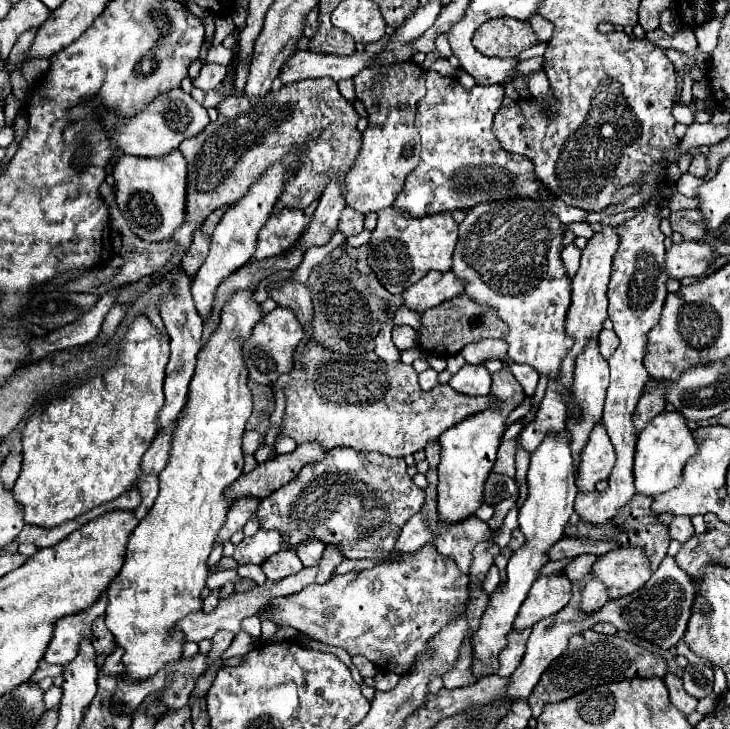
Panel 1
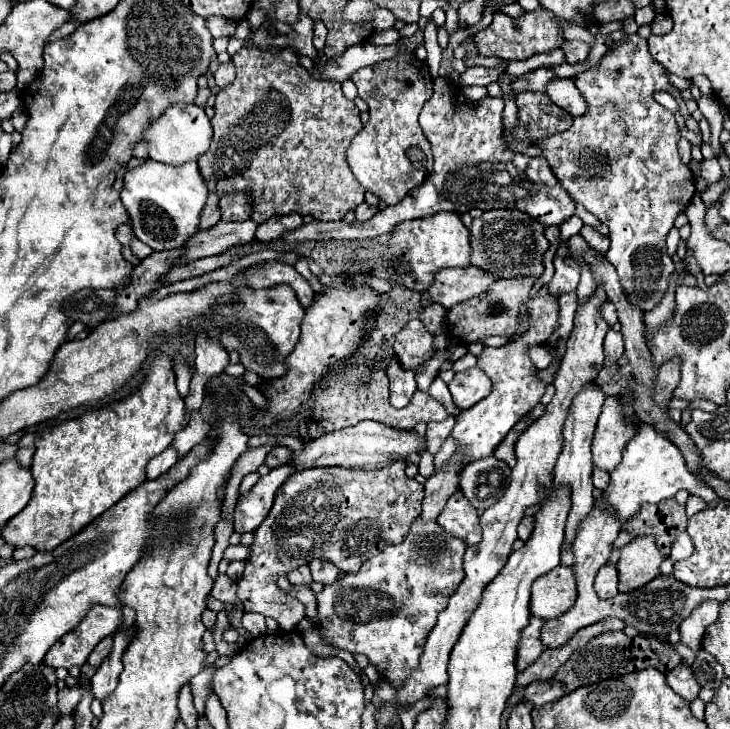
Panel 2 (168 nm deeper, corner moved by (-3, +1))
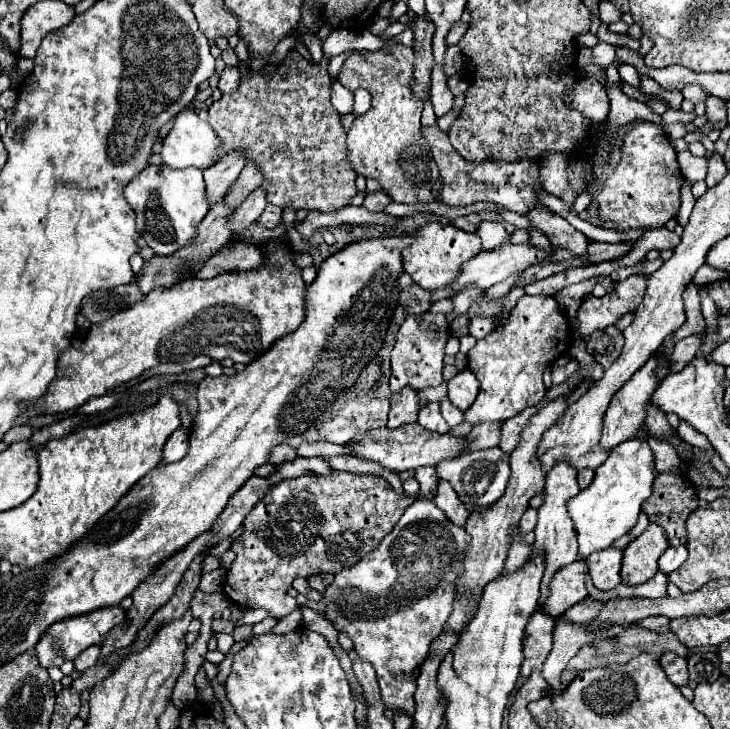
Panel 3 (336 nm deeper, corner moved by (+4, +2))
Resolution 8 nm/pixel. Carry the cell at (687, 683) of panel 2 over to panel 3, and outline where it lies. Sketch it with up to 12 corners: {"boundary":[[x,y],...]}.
{"boundary":[[671,654],[659,658],[667,678],[675,686],[687,684],[685,658]]}

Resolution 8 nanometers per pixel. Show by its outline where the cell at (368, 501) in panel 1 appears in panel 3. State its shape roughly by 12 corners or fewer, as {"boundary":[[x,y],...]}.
{"boundary":[[333,470],[275,484],[225,594],[283,618],[295,578],[355,566],[415,496]]}

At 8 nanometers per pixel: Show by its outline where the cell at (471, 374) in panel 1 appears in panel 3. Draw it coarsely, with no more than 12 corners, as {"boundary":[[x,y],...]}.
{"boundary":[[471,370],[449,384],[449,400],[461,412],[475,402],[479,380]]}

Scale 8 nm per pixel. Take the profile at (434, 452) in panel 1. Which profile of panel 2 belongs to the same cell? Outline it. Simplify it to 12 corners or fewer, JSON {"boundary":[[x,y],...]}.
{"boundary":[[454,417],[430,423],[426,429],[426,449],[440,451],[454,427]]}

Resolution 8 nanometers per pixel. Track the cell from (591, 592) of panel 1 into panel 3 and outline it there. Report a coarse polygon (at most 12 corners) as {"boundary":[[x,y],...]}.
{"boundary":[[607,548],[587,558],[597,590],[621,582],[623,548]]}

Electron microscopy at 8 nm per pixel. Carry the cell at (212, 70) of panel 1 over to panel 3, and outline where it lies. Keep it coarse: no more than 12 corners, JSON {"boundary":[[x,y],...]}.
{"boundary":[[225,68],[219,78],[221,94],[231,94],[239,88],[241,70]]}

